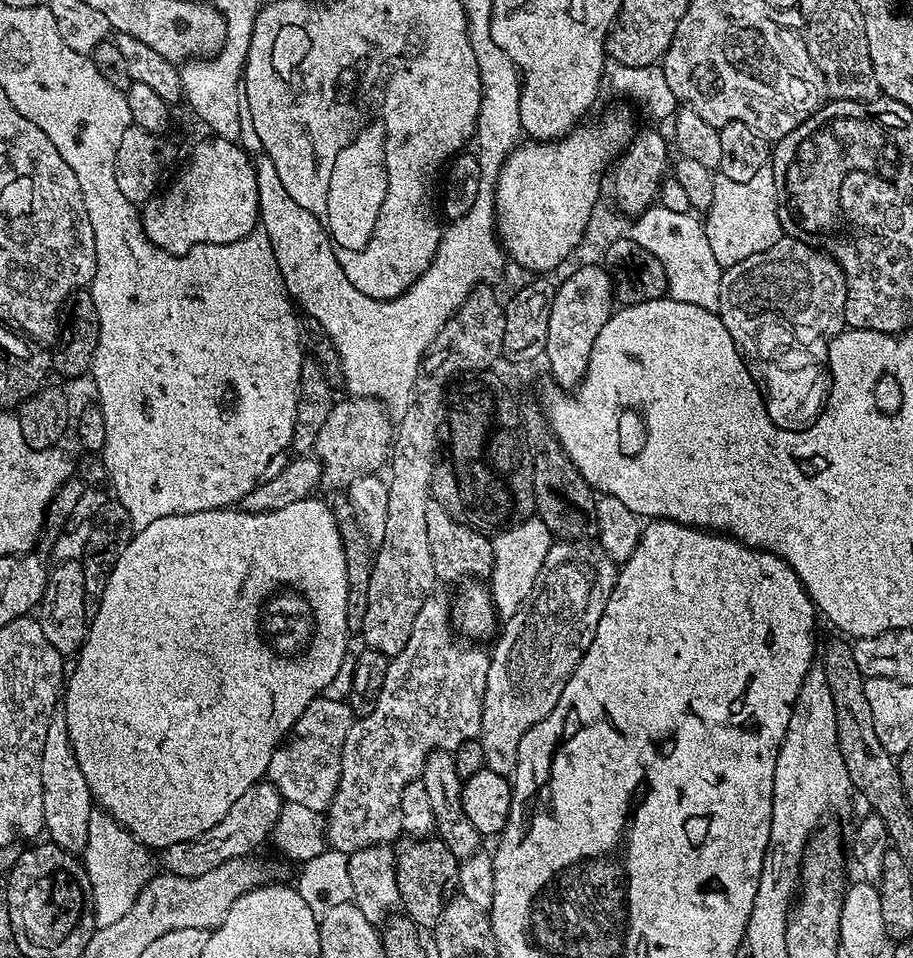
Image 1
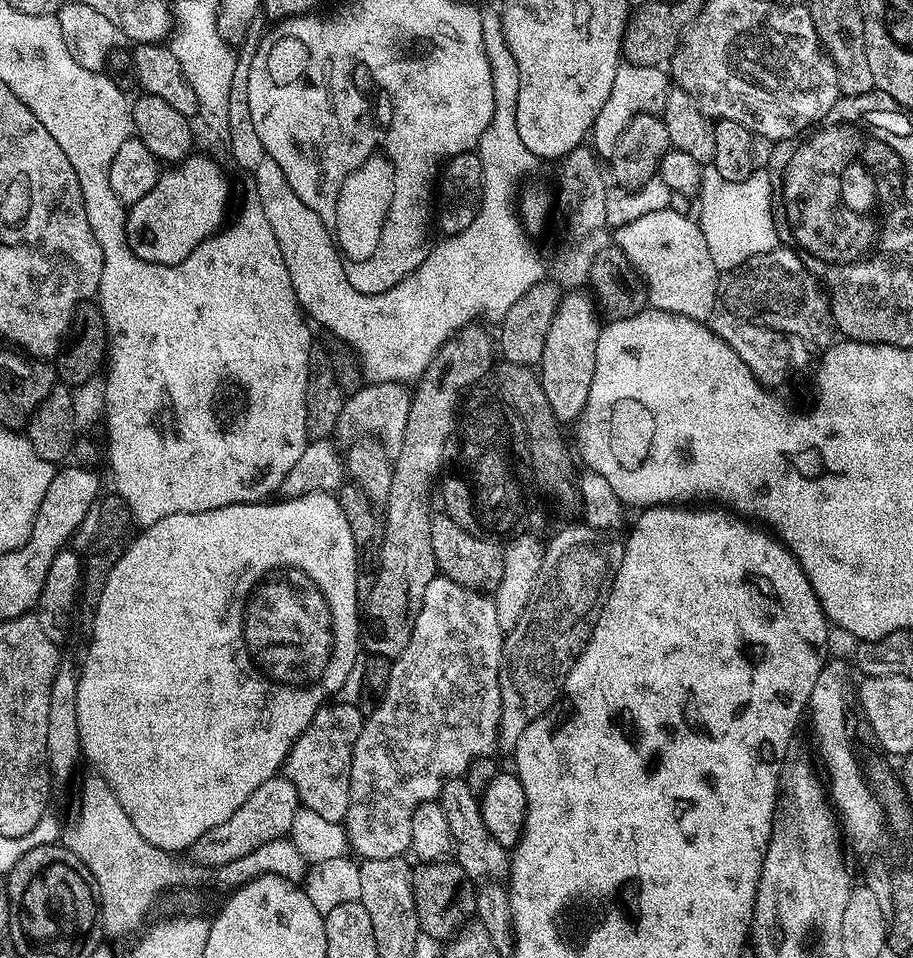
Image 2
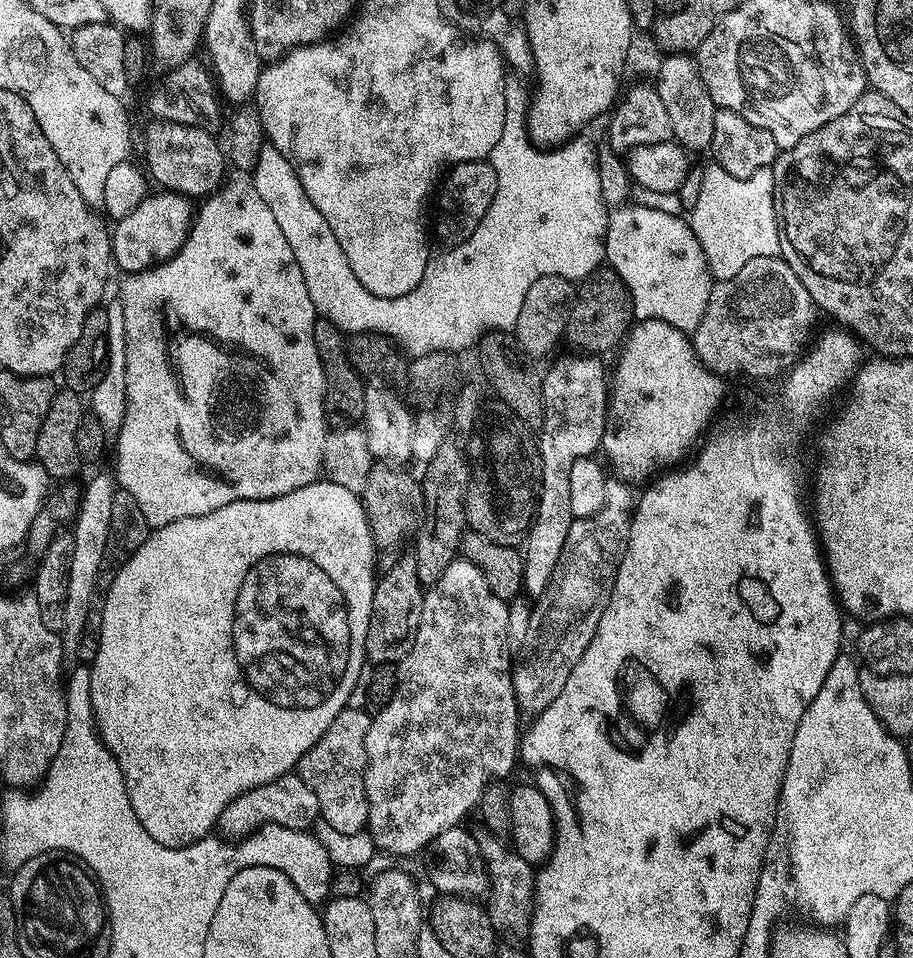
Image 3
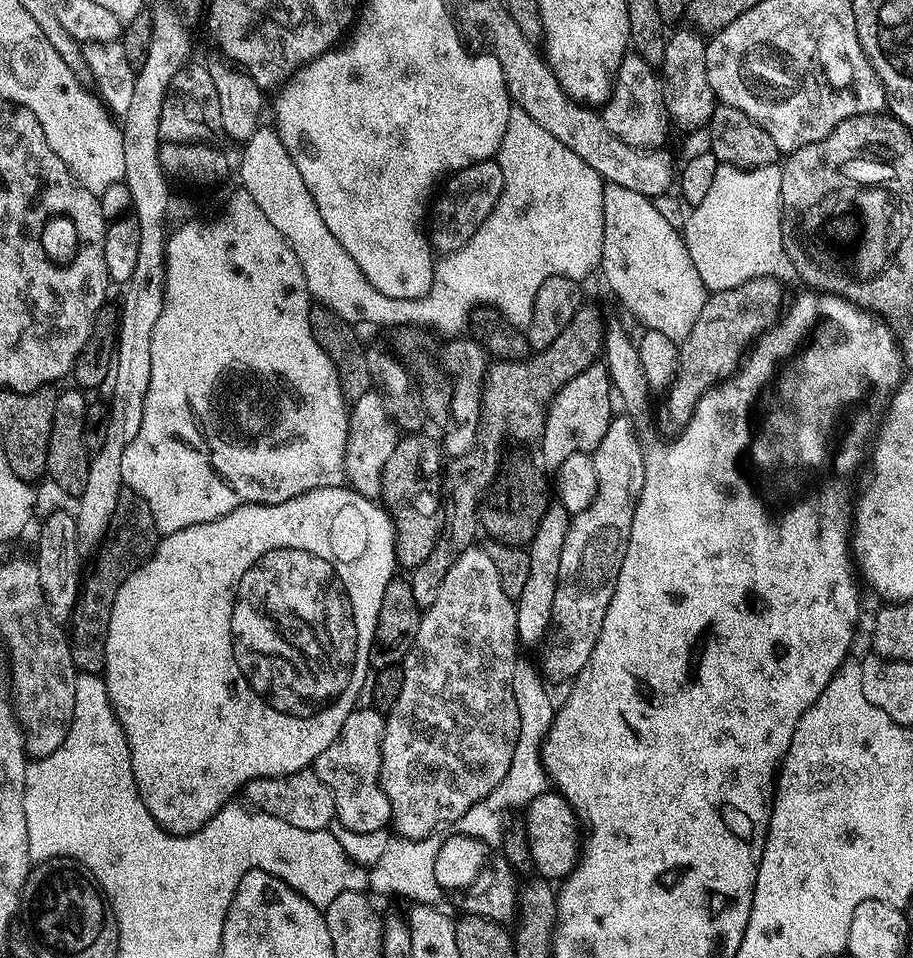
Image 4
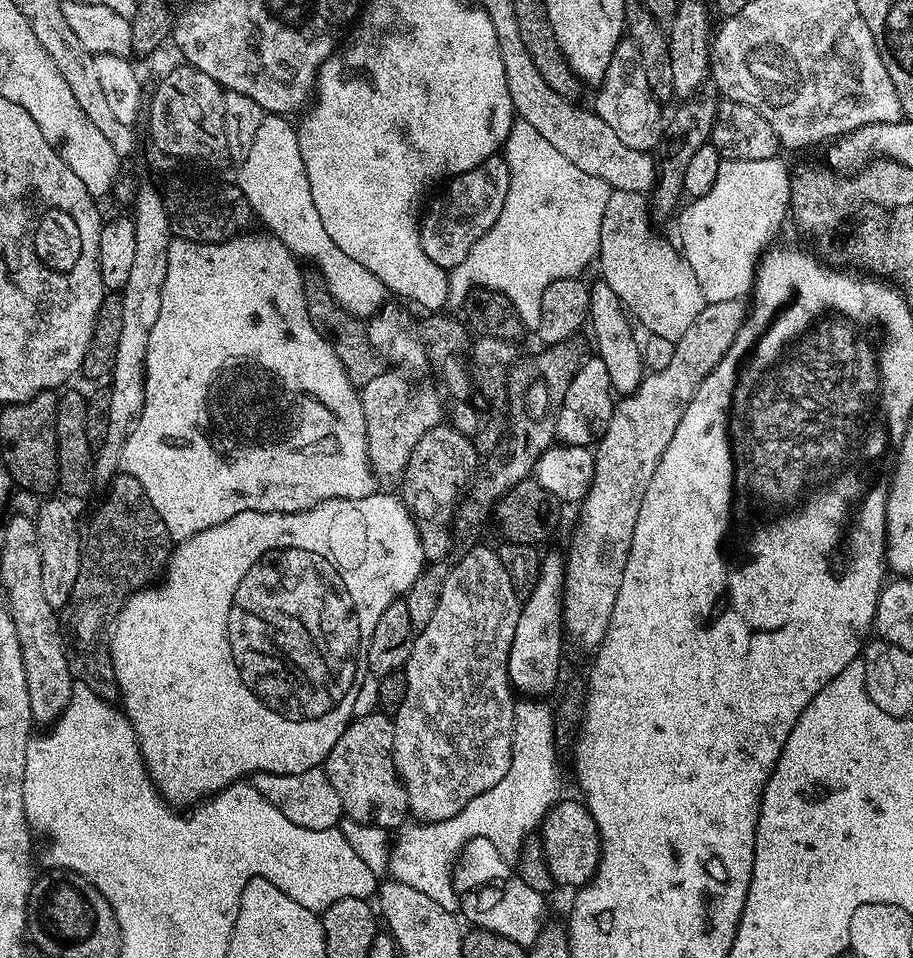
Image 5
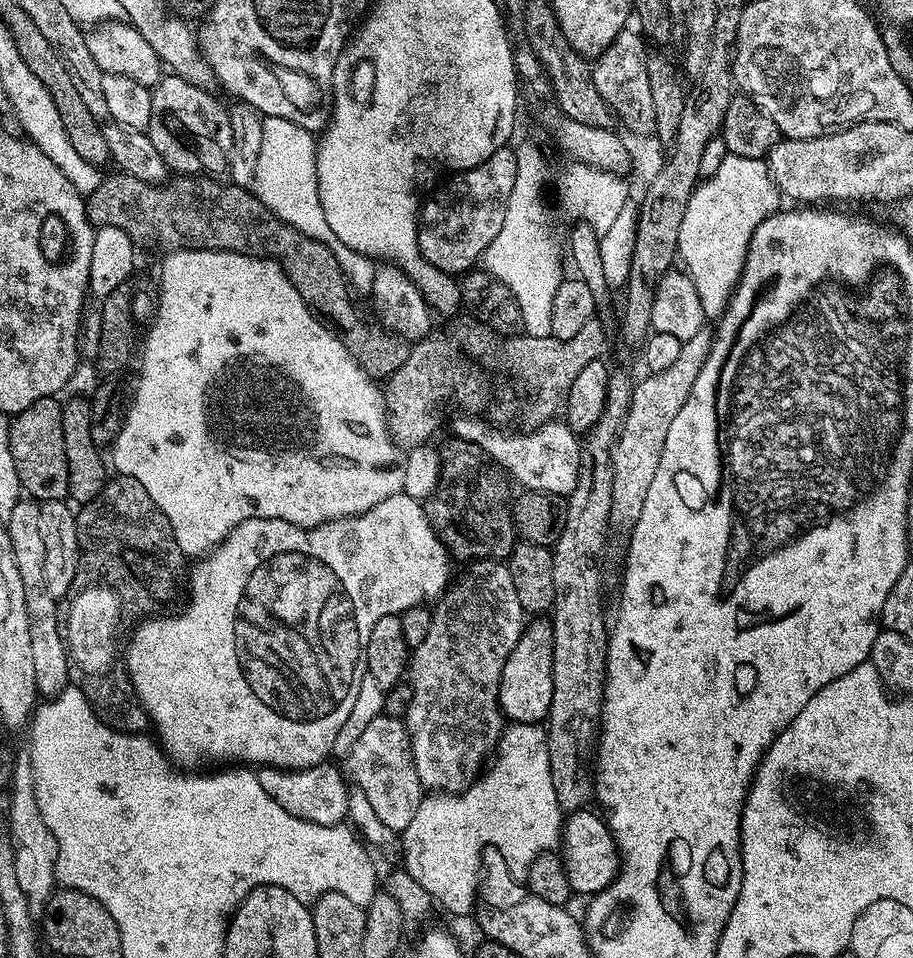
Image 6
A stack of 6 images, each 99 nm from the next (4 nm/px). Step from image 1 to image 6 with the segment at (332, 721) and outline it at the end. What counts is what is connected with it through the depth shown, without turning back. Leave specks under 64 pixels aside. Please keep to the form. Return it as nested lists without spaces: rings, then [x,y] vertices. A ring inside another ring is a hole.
[[[383,714],[374,717],[370,726],[366,726],[362,734],[358,734],[358,740],[350,746],[343,760],[342,768],[347,779],[356,790],[366,794],[367,801],[378,818],[394,833],[404,833],[422,799],[420,779],[414,770],[405,721]]]

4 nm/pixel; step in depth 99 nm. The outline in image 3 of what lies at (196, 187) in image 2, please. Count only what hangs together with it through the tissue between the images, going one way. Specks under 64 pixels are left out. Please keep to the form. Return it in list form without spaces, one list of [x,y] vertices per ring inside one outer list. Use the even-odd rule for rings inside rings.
[[[156,190],[143,200],[138,207],[130,210],[126,218],[115,221],[111,229],[112,238],[112,259],[117,269],[121,268],[121,273],[143,272],[145,268],[151,268],[164,261],[172,259],[177,250],[186,242],[188,233],[191,232],[194,223],[194,204],[186,195],[181,195],[175,191]]]

